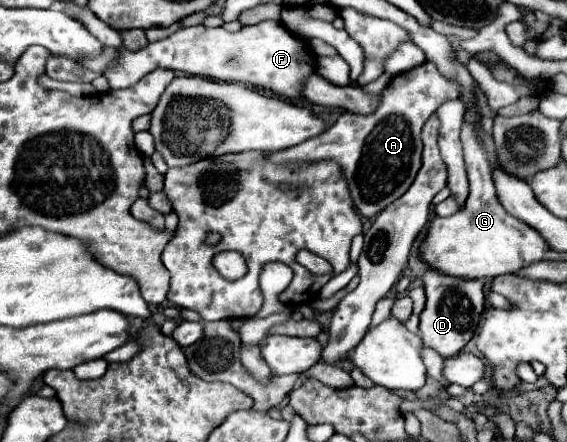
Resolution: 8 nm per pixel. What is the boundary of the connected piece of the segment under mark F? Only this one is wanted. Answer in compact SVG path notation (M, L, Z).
M265 20L253 26L245 26L239 32L227 32L223 26L205 28L199 24L177 30L159 42L149 42L137 52L121 46L117 48L117 58L103 74L107 76L111 90L119 90L137 84L145 74L157 68L169 68L223 82L251 84L253 88L265 88L289 100L301 98L301 80L313 72L309 46L303 40L295 40L295 36L285 26L281 26L281 22Z

